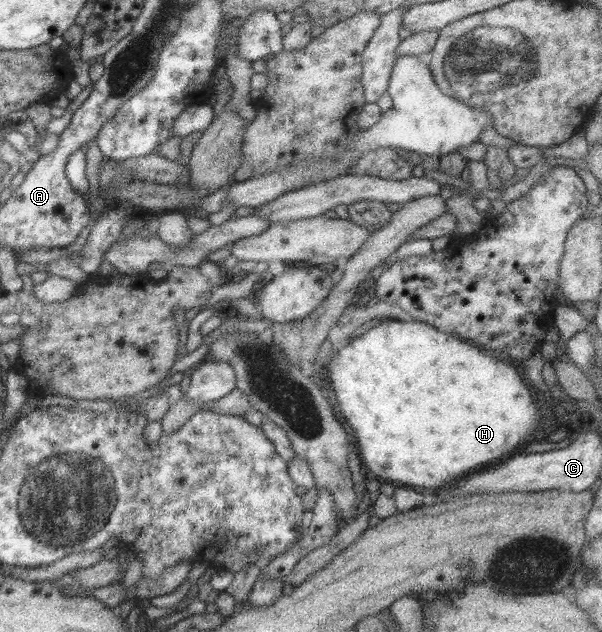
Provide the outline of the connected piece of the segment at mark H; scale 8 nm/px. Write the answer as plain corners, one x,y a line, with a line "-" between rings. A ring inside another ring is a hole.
381,320
361,329
361,335
353,335
347,345
339,349
336,356
327,359
326,384
331,401
339,407
341,415
349,423
355,432
359,460
363,463
364,471
369,477
376,479
383,478
386,481
399,481
412,488
418,487
421,490
426,488
443,487
447,483
455,483
471,473
477,473
493,467
493,463
499,463
503,457
509,457
509,453
518,453
522,446
529,444
535,437
535,429
541,425
541,417
537,414
537,405
531,398
531,391
528,383
522,375
519,365
511,363
503,357
491,355
491,353
473,345
471,342
442,333
425,322
403,322
398,320
-
336,360
335,365
329,365
329,361

